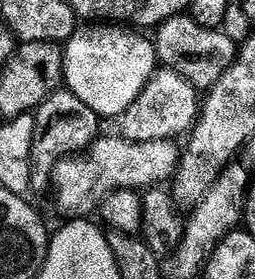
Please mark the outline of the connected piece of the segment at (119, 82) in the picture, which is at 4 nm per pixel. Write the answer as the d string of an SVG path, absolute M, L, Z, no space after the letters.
M94 22L75 30L72 38L64 45L64 84L69 91L76 94L76 98L80 98L80 102L84 102L93 112L98 113L99 117L118 118L136 102L137 96L144 91L159 64L158 52L149 35L130 26L111 26L106 22Z

